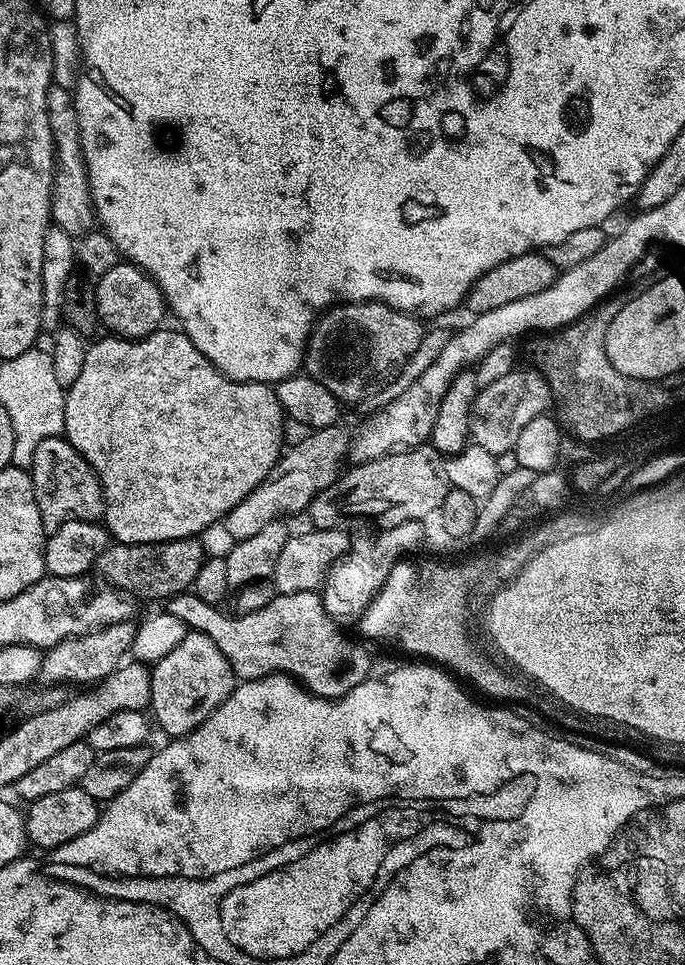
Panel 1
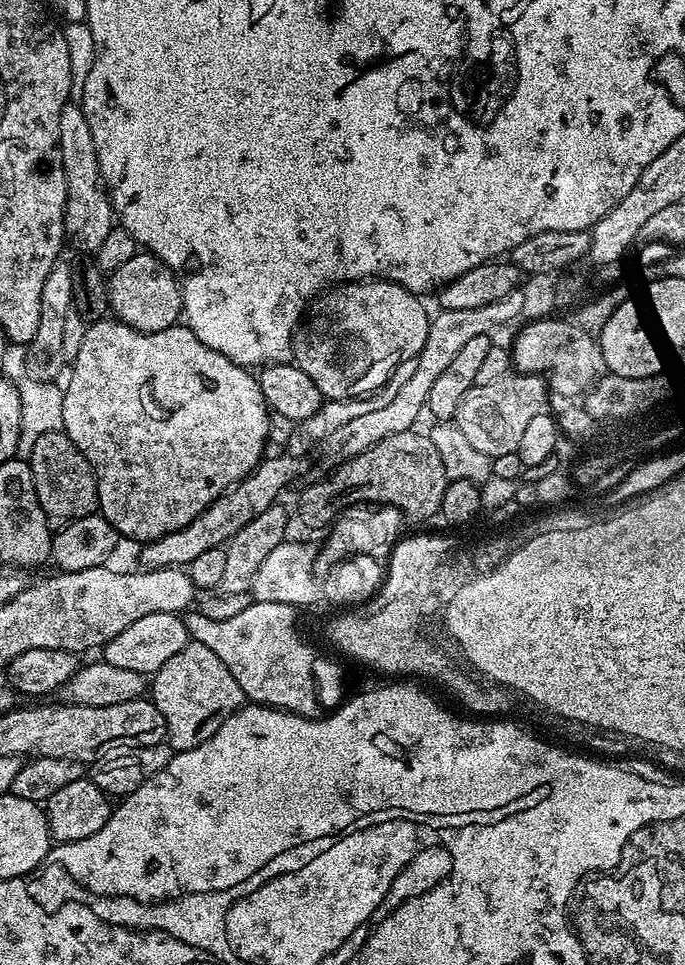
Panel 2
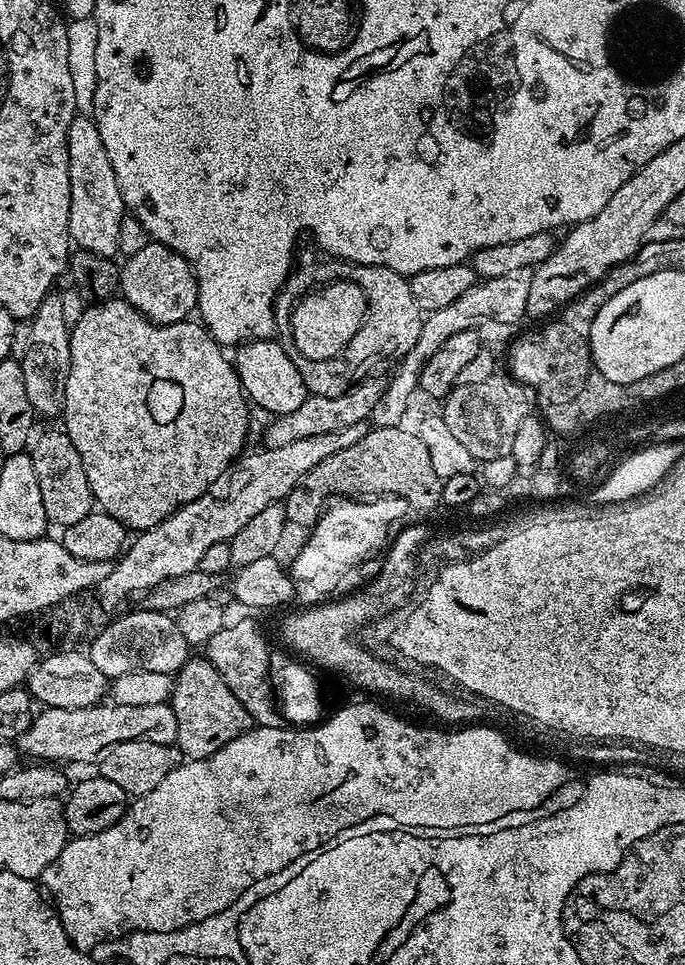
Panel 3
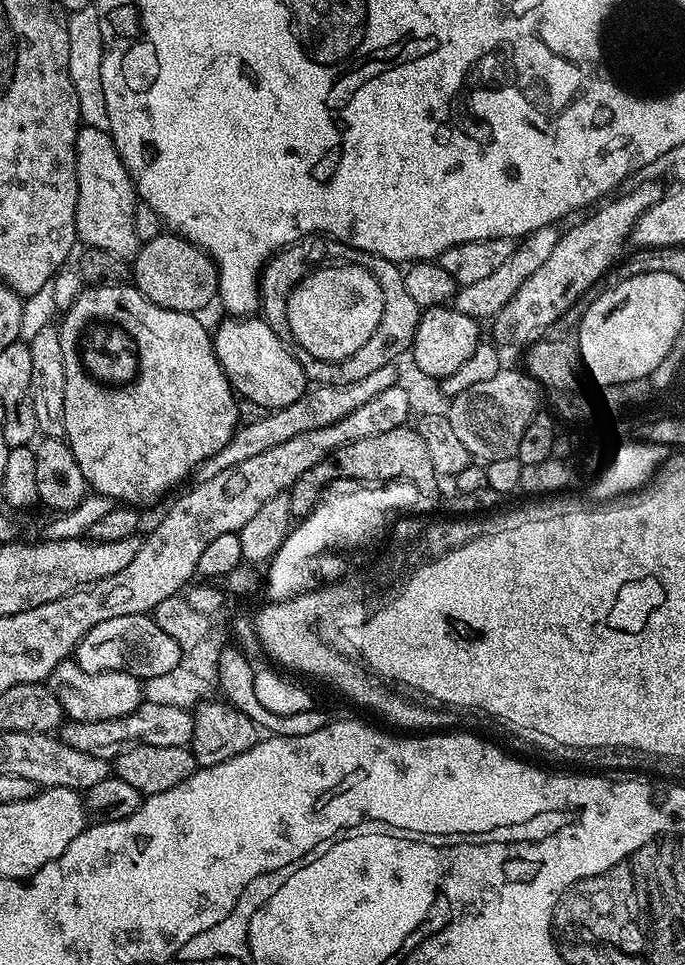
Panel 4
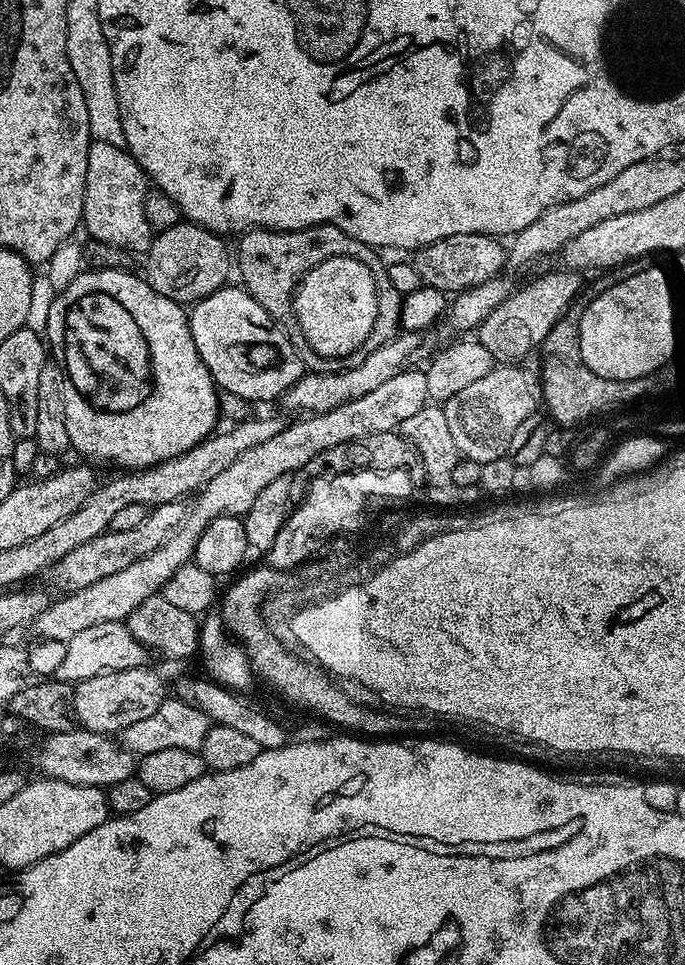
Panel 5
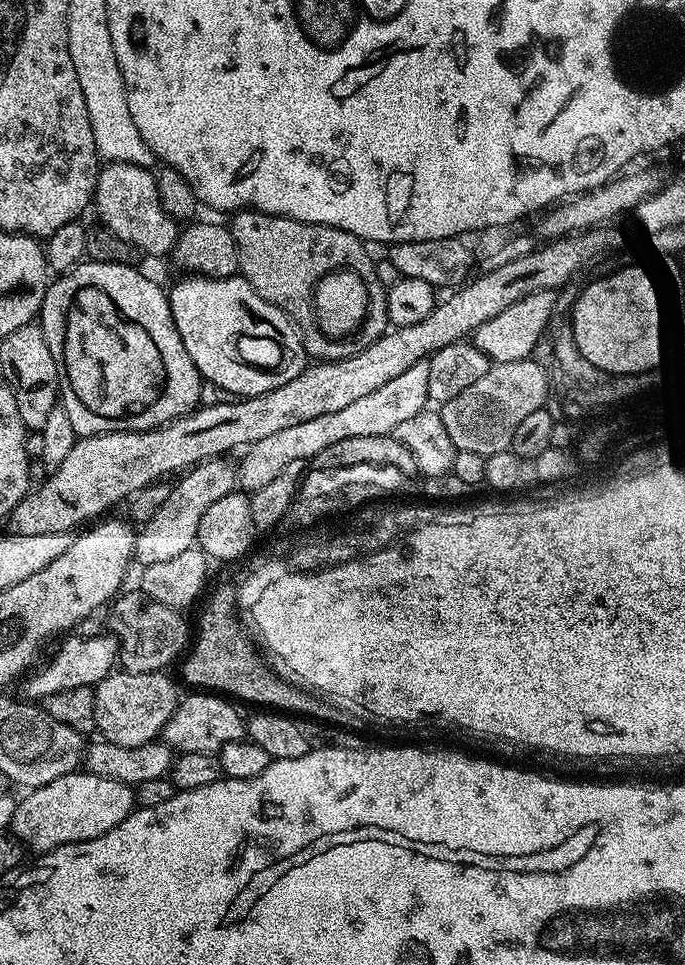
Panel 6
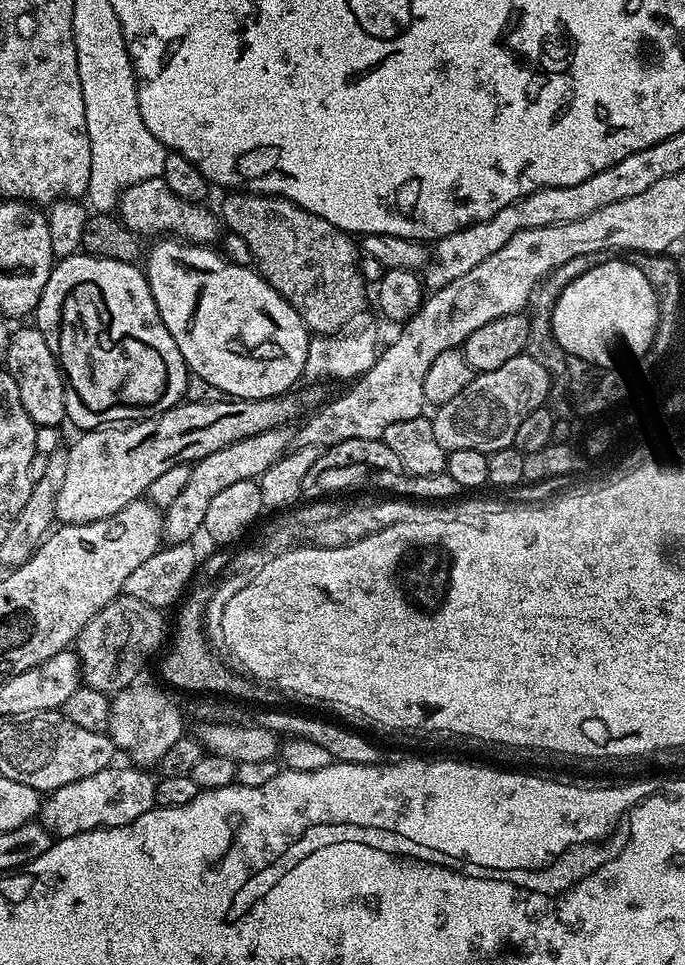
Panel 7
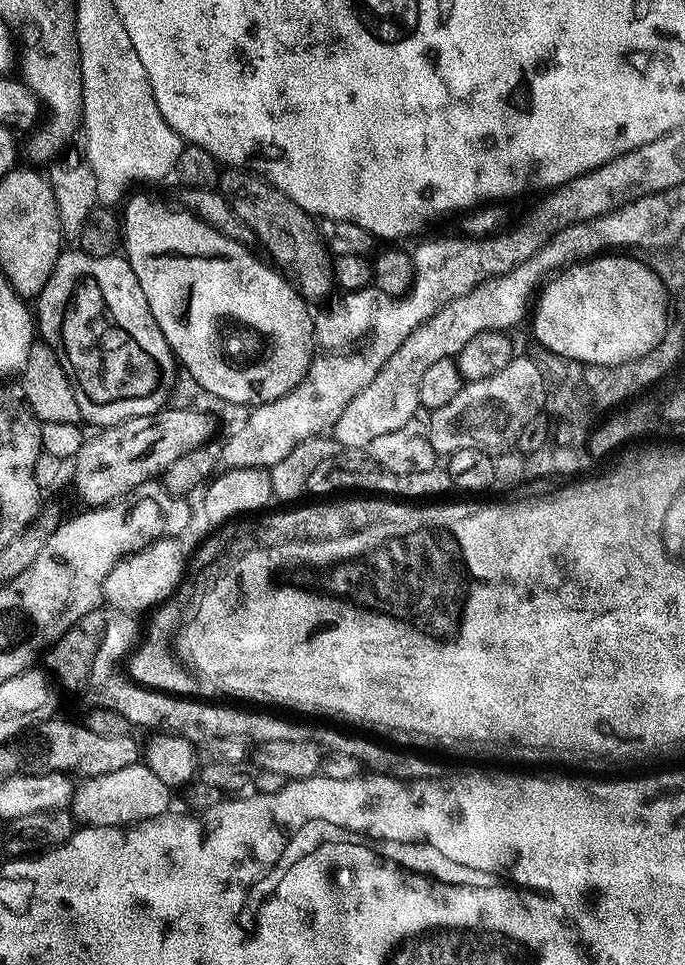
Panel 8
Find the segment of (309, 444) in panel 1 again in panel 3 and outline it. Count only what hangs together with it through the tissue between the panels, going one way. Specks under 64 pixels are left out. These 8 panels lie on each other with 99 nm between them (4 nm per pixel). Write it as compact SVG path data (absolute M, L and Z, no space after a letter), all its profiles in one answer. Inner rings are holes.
M527 268L514 270L514 274L506 274L506 278L480 280L470 290L466 290L466 294L450 302L450 306L427 313L422 322L422 334L418 334L418 342L414 342L414 346L399 361L400 369L389 382L388 389L379 393L376 406L372 409L371 423L378 428L394 428L405 423L404 415L412 404L412 395L417 395L424 364L434 358L434 354L438 354L440 347L454 338L454 334L479 329L479 324L488 324L491 320L497 320L500 324L516 324L520 319L525 319L528 316L532 273L533 269Z

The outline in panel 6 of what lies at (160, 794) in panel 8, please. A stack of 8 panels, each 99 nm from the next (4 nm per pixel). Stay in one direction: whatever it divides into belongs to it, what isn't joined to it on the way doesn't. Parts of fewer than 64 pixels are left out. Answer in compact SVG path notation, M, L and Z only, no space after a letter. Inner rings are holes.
M87 770L63 774L40 788L31 789L26 796L25 800L17 803L10 832L31 851L33 848L36 854L52 852L63 844L98 838L114 830L114 826L118 826L118 822L137 807L133 785L123 784L114 778L102 778Z

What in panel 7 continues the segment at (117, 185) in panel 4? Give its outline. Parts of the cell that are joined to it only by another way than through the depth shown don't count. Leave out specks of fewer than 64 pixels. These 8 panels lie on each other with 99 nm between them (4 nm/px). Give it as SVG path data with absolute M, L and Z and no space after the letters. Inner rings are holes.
M155 176L146 182L130 186L121 194L118 215L124 221L124 225L141 238L156 238L161 234L167 234L169 237L183 238L193 244L212 246L221 239L222 221L213 209L211 212L204 207L208 206L203 203L191 204L178 198L178 194L174 194L174 190L166 186L163 176Z

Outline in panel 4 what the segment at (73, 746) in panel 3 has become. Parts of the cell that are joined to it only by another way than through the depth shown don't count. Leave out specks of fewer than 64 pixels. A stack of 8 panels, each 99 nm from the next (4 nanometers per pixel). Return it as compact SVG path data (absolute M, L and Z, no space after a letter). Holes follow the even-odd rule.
M147 702L140 704L122 718L106 718L106 722L68 720L58 732L60 739L74 746L74 750L83 750L86 754L94 754L94 758L102 758L109 762L115 761L118 754L122 754L127 748L133 748L136 744L186 748L191 745L193 734L194 718L189 709L158 706Z

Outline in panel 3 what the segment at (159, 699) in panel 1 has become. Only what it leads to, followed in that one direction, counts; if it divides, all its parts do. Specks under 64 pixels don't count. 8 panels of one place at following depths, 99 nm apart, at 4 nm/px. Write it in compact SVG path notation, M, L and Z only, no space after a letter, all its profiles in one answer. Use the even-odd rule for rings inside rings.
M189 658L175 673L172 682L172 699L174 718L178 718L178 738L175 747L180 749L181 757L190 760L210 758L226 742L238 738L243 732L253 727L252 715L234 698L234 690L226 686L226 678L218 674L218 670L207 658Z

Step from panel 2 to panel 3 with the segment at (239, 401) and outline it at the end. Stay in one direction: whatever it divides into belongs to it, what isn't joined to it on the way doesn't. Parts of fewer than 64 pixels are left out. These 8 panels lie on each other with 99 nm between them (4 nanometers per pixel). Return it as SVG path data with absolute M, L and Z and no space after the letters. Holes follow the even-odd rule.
M113 298L110 300L101 300L93 303L91 306L85 307L82 318L78 318L76 324L71 325L70 331L72 337L70 338L70 374L66 378L66 398L64 399L64 410L62 413L62 424L63 431L68 433L70 441L73 442L74 447L78 450L78 454L81 455L82 466L85 467L86 479L90 484L90 490L93 492L93 498L95 503L98 505L99 511L110 514L114 518L118 518L118 522L122 522L124 527L129 530L143 530L145 528L153 528L158 526L158 522L162 522L166 518L170 518L170 514L174 514L182 506L186 506L186 502L194 502L194 498L198 498L202 493L205 492L213 483L220 477L223 472L227 472L232 467L234 461L245 451L244 439L249 438L249 413L250 404L244 395L244 388L240 384L240 376L236 373L235 363L230 359L225 349L217 342L214 337L209 334L208 329L204 327L203 323L195 322L192 324L191 319L183 320L177 324L152 324L146 319L141 312L134 310L134 306L130 306L123 300L123 298Z

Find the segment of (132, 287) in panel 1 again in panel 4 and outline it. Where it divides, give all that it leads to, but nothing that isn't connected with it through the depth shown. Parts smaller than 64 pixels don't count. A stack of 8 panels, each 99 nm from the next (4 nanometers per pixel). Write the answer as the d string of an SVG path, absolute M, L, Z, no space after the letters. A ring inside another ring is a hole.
M161 234L141 243L140 252L130 264L131 283L154 306L179 312L203 313L208 303L217 299L216 263L198 246L175 234Z

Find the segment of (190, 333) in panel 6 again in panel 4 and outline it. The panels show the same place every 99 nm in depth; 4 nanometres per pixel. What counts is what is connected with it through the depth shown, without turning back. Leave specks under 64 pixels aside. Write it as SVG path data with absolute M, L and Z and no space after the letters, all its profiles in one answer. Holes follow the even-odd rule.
M224 318L212 336L212 349L216 351L218 362L232 384L237 397L244 397L269 410L290 406L290 402L298 402L298 398L309 387L310 381L304 375L302 366L296 360L293 349L283 344L281 333L271 329L263 318Z

